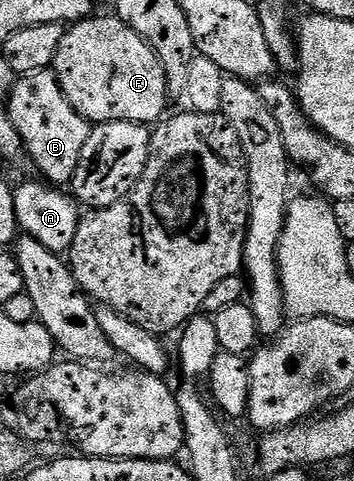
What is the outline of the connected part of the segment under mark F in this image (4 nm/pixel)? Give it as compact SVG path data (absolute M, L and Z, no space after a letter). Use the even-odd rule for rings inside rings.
M97 18L72 24L59 41L51 70L57 75L67 101L93 125L156 124L166 114L165 102L171 99L159 57L122 19Z

